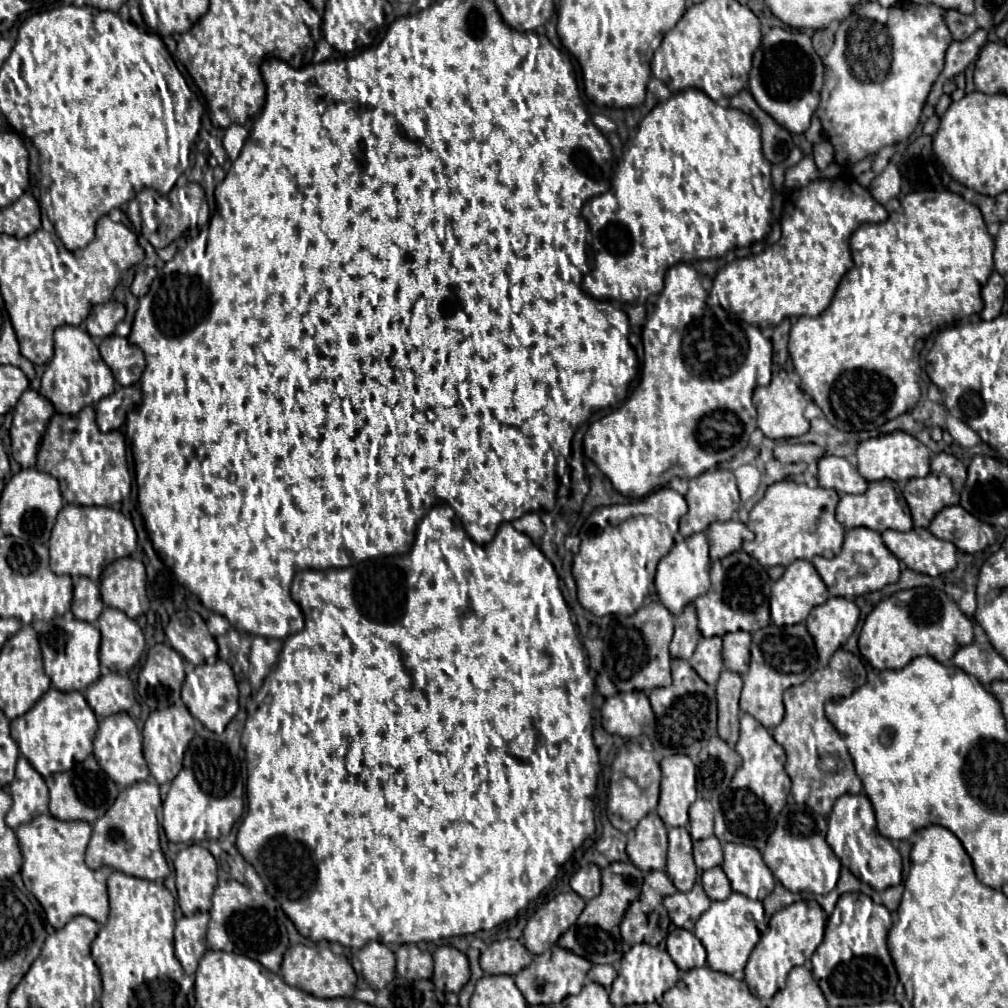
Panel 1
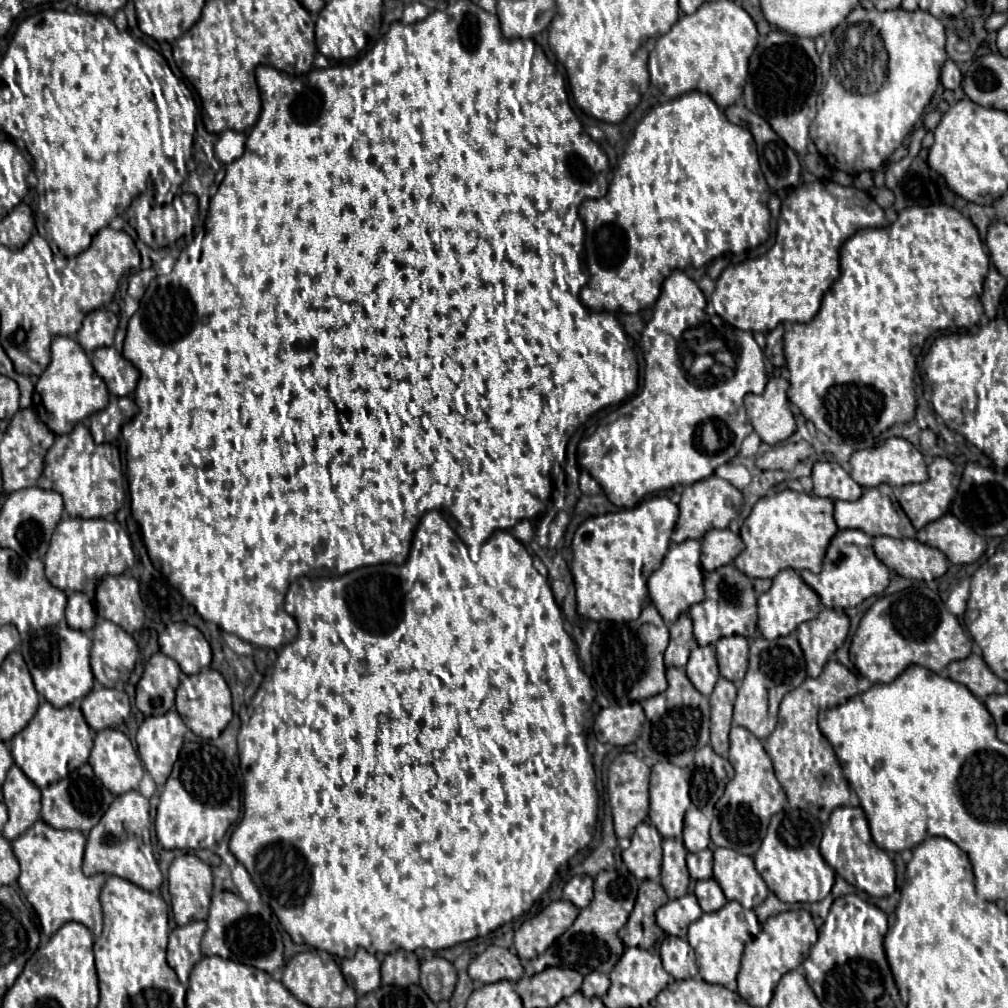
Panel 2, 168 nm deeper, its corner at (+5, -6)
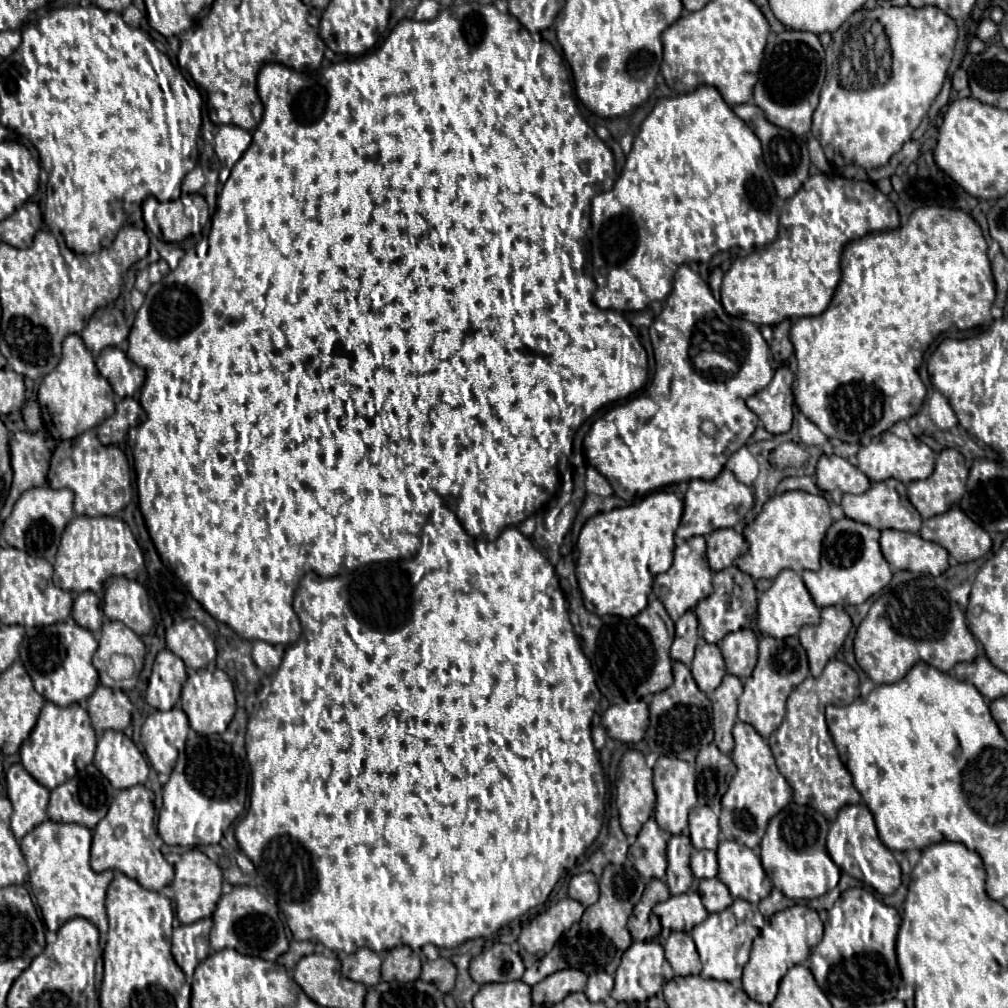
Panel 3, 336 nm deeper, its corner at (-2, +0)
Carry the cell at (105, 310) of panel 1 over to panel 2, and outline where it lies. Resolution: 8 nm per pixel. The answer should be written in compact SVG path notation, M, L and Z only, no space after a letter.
M96 309L84 317L84 323L76 335L78 343L90 355L96 347L110 347L118 327L118 317L112 311Z

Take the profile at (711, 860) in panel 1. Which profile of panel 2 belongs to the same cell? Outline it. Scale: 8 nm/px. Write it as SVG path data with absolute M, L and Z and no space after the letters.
M702 849L698 853L688 853L686 855L686 863L688 863L688 871L690 877L700 881L700 879L710 879L712 877L712 851L710 849Z

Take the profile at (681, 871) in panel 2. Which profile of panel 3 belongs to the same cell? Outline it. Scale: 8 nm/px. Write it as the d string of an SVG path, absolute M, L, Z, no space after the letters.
M673 835L667 843L667 887L671 895L685 893L691 887L693 873L689 867L689 857L691 857L693 845L687 835Z

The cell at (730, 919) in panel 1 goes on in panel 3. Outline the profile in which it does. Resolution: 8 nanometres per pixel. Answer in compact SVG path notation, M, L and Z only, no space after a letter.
M735 899L731 907L727 907L721 913L713 913L707 917L707 921L699 923L691 933L691 937L697 945L699 959L701 959L699 976L709 977L709 979L723 979L733 985L739 985L743 967L749 959L751 943L760 933L760 927L764 927L765 922L757 905L747 903L743 899Z

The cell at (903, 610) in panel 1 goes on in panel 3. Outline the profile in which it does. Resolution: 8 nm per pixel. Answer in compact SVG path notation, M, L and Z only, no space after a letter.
M931 577L911 579L887 589L869 609L855 633L855 659L865 675L881 685L905 677L917 661L951 671L955 663L971 663L977 657L977 641L965 625L965 615Z

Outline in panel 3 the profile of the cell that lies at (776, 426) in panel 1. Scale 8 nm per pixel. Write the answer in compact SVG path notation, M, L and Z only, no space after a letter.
M783 365L775 371L773 381L747 399L747 407L761 419L773 435L787 433L793 421L793 371Z

